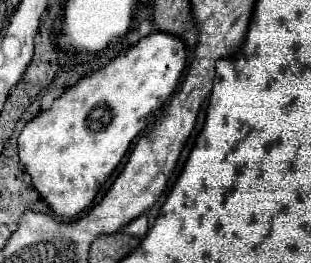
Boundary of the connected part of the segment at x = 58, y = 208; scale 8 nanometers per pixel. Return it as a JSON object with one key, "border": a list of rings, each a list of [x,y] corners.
{"border":[[[152,31],[148,37],[140,39],[132,49],[128,49],[126,53],[118,55],[116,59],[112,59],[106,67],[102,67],[100,71],[92,73],[90,77],[80,79],[72,89],[64,91],[64,93],[54,101],[54,105],[52,105],[50,111],[38,113],[38,115],[22,129],[22,133],[20,133],[20,137],[18,137],[18,155],[20,155],[20,161],[22,161],[22,165],[24,165],[24,171],[32,177],[32,187],[40,193],[40,197],[48,203],[48,207],[50,207],[58,217],[62,217],[62,219],[72,219],[72,217],[76,217],[78,213],[82,213],[82,211],[94,201],[94,197],[96,197],[96,193],[100,191],[100,187],[106,183],[106,179],[114,173],[114,169],[118,167],[118,163],[122,161],[122,157],[128,153],[128,149],[130,149],[130,145],[132,145],[132,139],[148,125],[150,113],[158,111],[158,109],[170,99],[170,95],[174,93],[174,89],[178,87],[180,75],[182,75],[182,71],[184,71],[184,63],[186,63],[186,49],[184,49],[182,41],[178,41],[178,37],[168,37],[168,33],[154,33],[154,31]]]}

